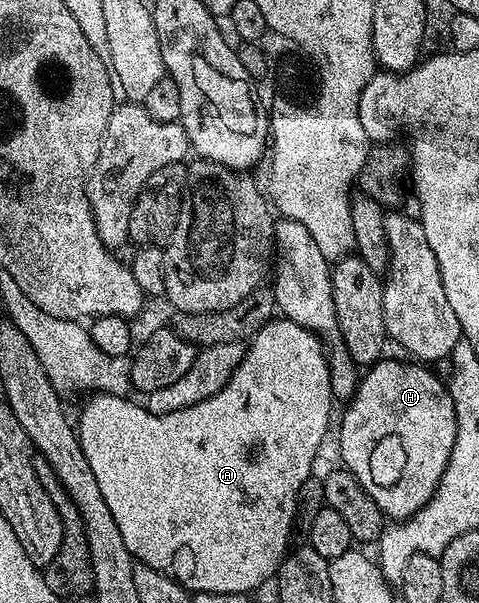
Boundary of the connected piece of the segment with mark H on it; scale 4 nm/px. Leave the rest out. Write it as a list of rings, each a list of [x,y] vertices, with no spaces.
[[[382,357],[368,368],[360,376],[355,393],[348,400],[349,403],[345,407],[345,412],[341,415],[341,428],[337,431],[337,447],[341,450],[341,459],[344,470],[349,471],[355,477],[355,481],[359,481],[359,485],[363,485],[363,489],[367,493],[367,497],[371,497],[371,501],[375,501],[375,505],[379,505],[381,514],[389,521],[400,521],[409,519],[419,509],[423,509],[423,505],[427,505],[427,501],[431,501],[431,497],[435,493],[435,489],[439,485],[439,481],[443,477],[443,473],[449,464],[451,457],[451,449],[455,445],[455,433],[457,432],[457,418],[455,417],[455,401],[451,397],[449,388],[444,378],[440,379],[436,375],[436,370],[430,369],[428,366],[422,365],[417,361],[410,361],[408,358],[389,359],[390,357]]]

